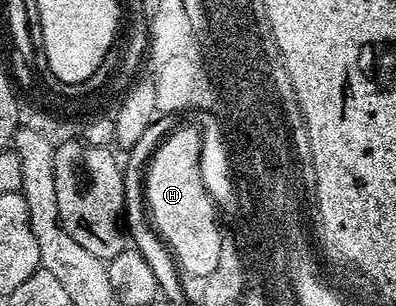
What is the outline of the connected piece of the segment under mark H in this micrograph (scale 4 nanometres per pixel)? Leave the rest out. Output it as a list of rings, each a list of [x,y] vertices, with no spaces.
[[[181,125],[161,142],[146,167],[146,210],[157,234],[176,259],[177,267],[185,275],[193,274],[196,280],[207,277],[204,270],[211,270],[214,250],[219,249],[220,222],[216,219],[217,205],[212,201],[200,175],[200,148],[202,134],[192,126]]]

